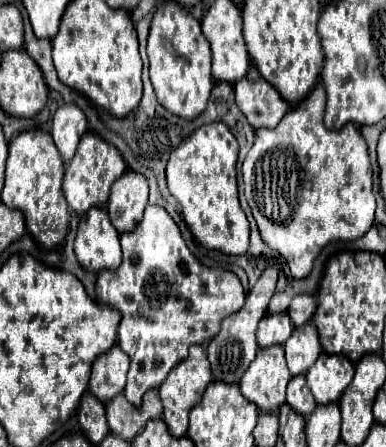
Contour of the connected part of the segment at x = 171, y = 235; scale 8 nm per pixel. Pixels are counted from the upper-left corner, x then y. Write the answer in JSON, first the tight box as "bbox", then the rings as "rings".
{"bbox":[97,206,245,406],"rings":[[[147,206],[141,222],[135,230],[121,234],[123,262],[115,270],[103,270],[97,276],[97,298],[103,304],[121,312],[119,346],[131,358],[131,368],[125,384],[125,396],[131,404],[139,406],[141,396],[149,388],[161,386],[169,370],[187,358],[191,344],[209,342],[217,332],[225,316],[237,312],[245,304],[245,290],[233,272],[203,265],[187,248],[179,226],[161,206]]]}

